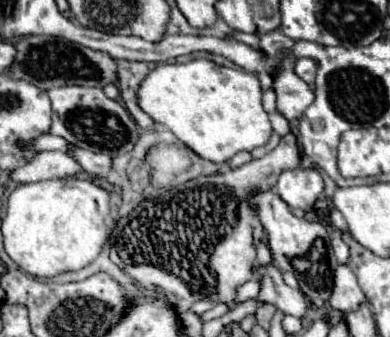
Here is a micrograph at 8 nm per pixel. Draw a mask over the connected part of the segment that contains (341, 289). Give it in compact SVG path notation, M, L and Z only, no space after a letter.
M339 264L335 268L335 278L333 278L333 292L329 298L331 308L347 312L347 310L355 310L361 302L365 302L365 294L361 292L355 274L345 266Z

